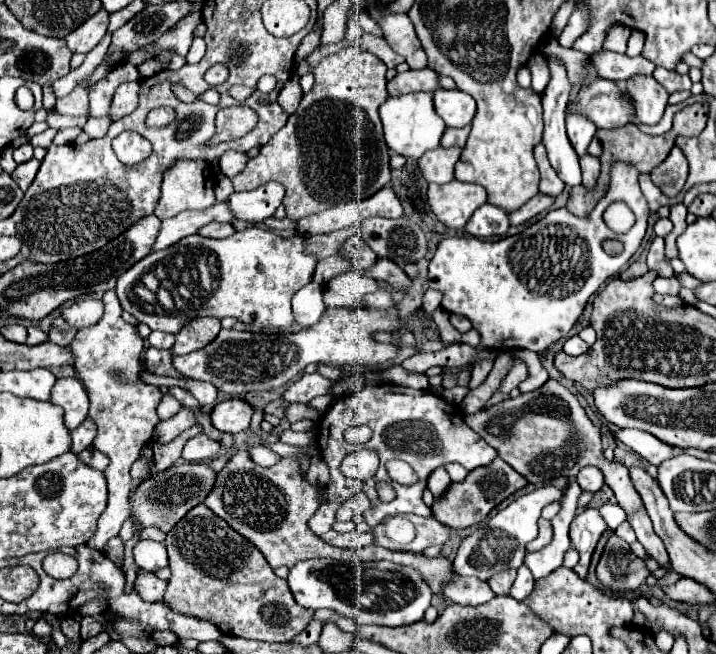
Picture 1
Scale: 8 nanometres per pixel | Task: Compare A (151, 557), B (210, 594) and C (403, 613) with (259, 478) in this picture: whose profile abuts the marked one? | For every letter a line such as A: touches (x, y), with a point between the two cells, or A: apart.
A: apart
B: touches (239, 534)
C: touches (371, 560)

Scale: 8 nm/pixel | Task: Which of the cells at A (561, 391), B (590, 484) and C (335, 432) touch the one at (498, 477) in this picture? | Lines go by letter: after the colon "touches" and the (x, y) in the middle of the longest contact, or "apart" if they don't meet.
A: touches (513, 469)
B: apart
C: touches (483, 465)

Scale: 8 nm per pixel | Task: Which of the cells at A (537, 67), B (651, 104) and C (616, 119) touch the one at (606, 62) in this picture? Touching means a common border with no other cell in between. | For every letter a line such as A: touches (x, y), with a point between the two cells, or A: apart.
A: apart
B: touches (636, 75)
C: touches (611, 79)

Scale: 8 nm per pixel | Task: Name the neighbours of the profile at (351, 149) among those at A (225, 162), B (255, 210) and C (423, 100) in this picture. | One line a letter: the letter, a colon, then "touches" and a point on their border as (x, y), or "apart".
A: touches (243, 169)
B: touches (264, 183)
C: touches (382, 125)

